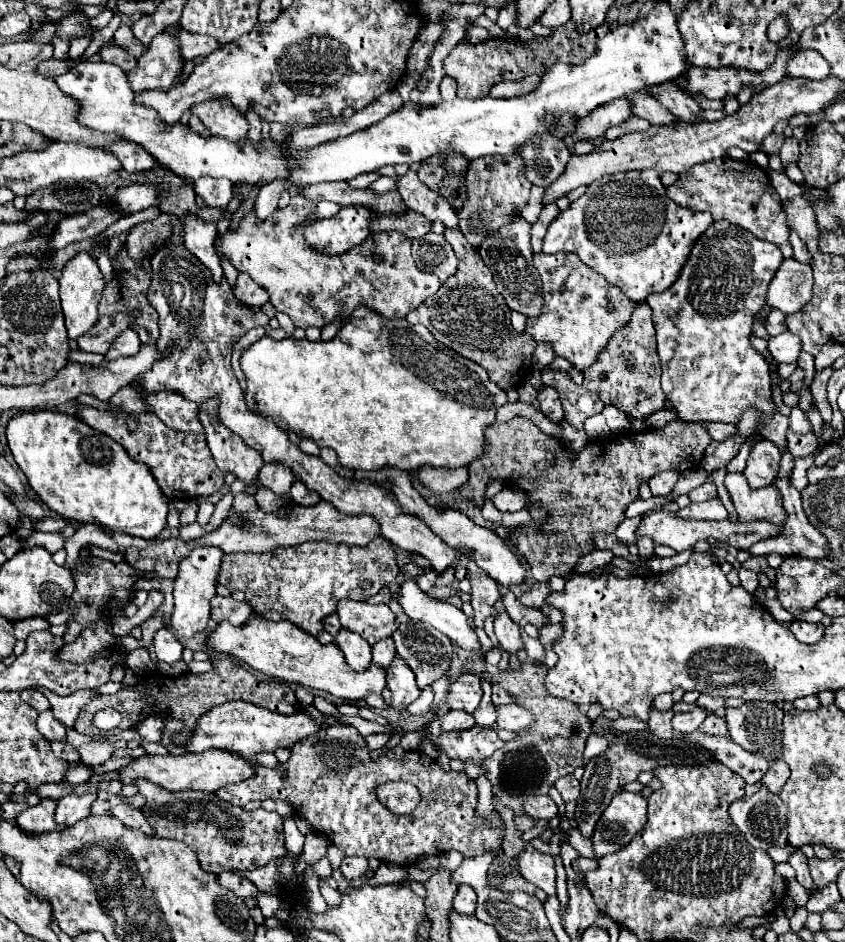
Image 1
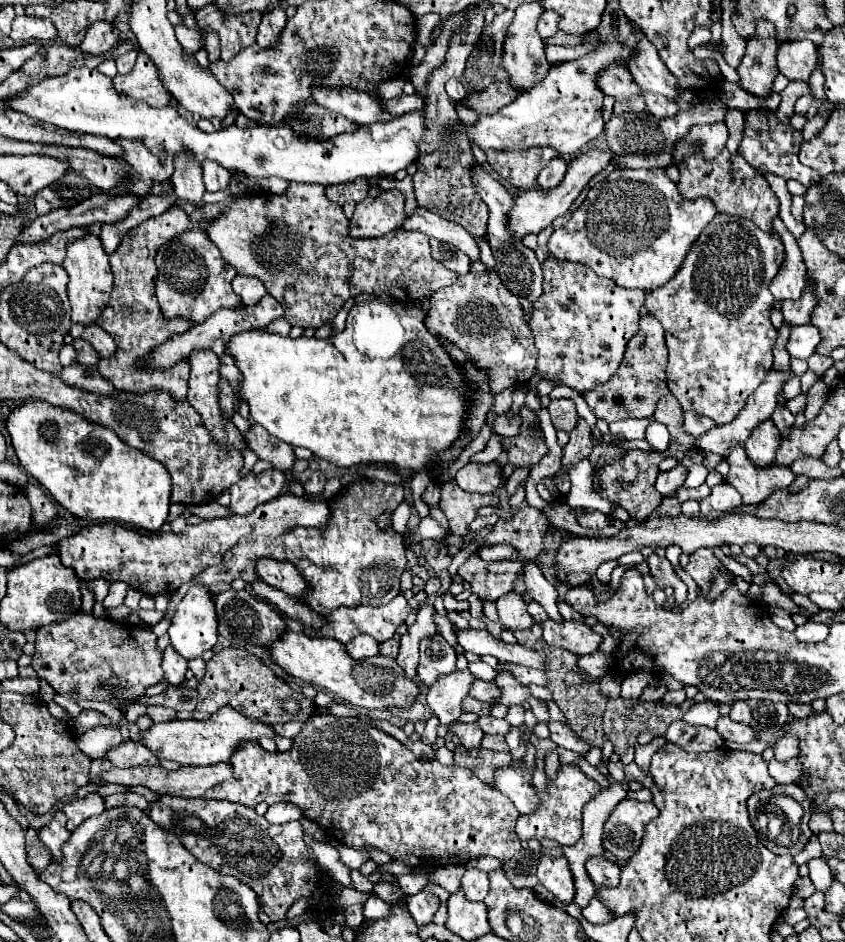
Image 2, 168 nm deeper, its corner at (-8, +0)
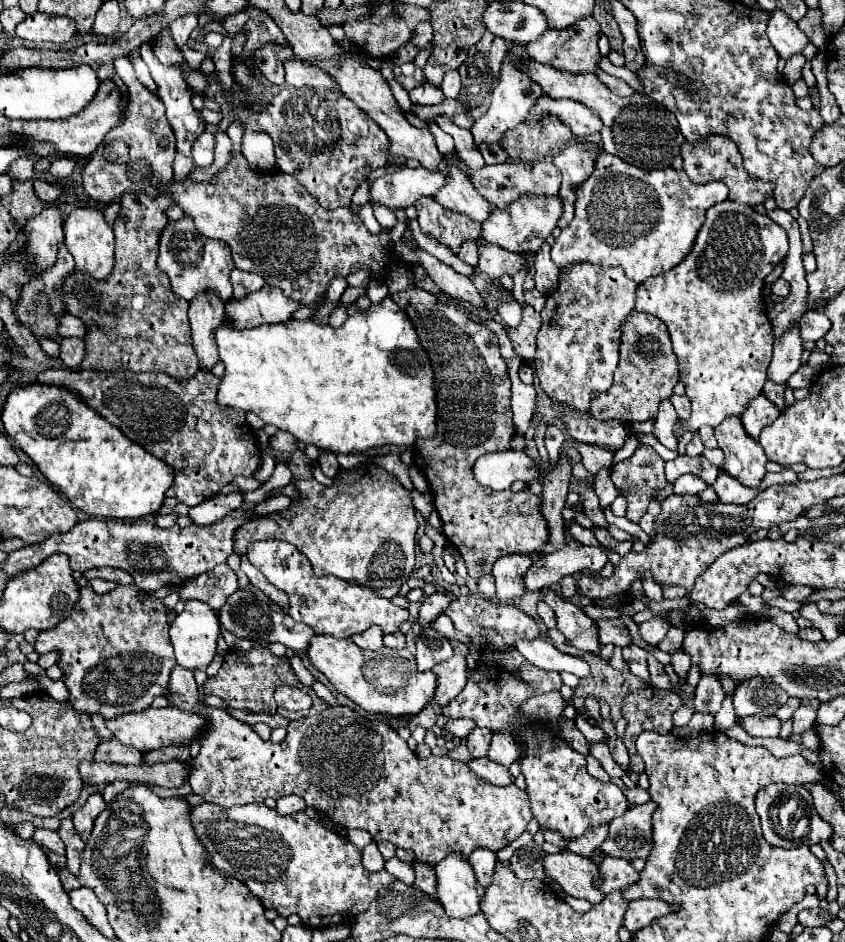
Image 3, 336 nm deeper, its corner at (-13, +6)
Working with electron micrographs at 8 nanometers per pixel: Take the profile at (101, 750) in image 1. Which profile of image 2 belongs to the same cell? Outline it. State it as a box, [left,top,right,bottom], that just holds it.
[106,742,158,768]

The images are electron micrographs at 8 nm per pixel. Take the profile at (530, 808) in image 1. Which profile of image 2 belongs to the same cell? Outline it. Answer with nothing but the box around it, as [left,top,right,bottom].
[496,768,538,814]

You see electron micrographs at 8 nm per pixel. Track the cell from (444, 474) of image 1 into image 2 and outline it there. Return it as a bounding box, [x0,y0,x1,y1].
[456,462,502,494]

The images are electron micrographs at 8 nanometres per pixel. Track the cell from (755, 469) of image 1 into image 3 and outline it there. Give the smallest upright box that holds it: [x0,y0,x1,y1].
[741,394,781,440]

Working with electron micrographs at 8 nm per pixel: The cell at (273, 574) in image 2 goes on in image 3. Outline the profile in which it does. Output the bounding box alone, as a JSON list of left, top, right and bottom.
[247,540,409,638]

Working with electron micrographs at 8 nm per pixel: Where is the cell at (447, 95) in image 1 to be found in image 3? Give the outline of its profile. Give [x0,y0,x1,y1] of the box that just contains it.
[441,70,461,98]

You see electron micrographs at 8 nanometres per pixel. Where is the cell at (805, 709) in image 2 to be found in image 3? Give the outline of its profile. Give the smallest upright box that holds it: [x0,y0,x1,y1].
[775,698,801,722]

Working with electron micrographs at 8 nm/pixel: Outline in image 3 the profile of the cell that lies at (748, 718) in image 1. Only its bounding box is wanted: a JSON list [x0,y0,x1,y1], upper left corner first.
[735,678,789,718]

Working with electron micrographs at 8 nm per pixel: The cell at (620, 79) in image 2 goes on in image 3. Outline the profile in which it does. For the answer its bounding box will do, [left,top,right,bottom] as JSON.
[527,16,601,74]

